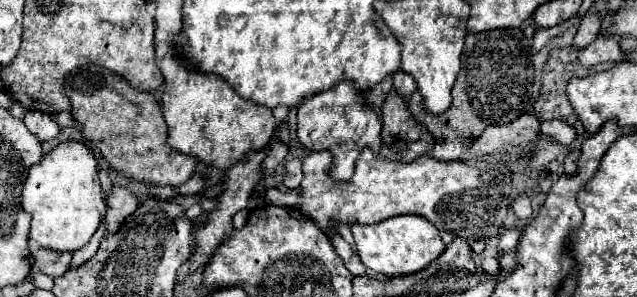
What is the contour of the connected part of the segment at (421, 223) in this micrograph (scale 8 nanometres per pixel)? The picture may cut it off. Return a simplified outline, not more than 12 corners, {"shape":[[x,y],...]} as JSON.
{"shape":[[413,214],[351,224],[357,254],[389,278],[419,272],[445,250]]}

